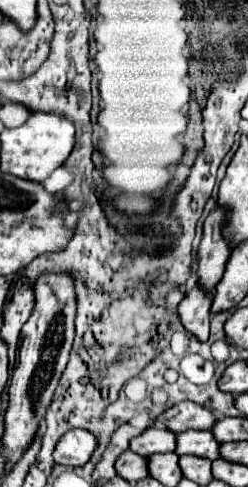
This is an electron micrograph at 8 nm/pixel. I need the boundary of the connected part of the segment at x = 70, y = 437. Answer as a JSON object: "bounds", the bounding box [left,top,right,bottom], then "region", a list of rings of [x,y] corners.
{"bounds":[55,430,97,466],"region":[[[69,430],[55,446],[55,462],[63,466],[83,466],[91,460],[97,448],[97,438],[89,430]]]}

